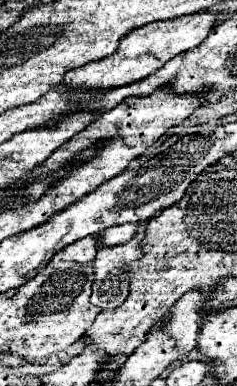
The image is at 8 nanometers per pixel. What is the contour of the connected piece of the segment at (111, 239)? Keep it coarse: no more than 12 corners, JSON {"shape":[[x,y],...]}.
{"shape":[[135,224],[103,230],[101,246],[117,246],[131,240]]}

